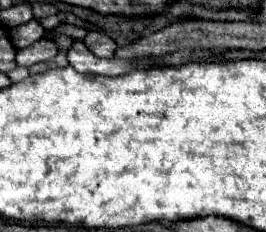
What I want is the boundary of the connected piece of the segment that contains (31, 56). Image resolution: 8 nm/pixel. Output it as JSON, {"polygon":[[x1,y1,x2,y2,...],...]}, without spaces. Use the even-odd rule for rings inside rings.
{"polygon":[[40,39,36,41,34,45,26,47,26,49,20,49,18,55,16,55,16,63,22,65,22,67,30,67,34,63,40,63,40,61,48,61,52,57,56,57,58,53,58,47,54,41,50,39]]}

